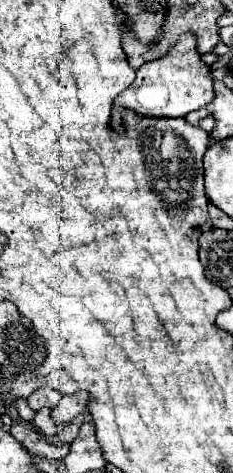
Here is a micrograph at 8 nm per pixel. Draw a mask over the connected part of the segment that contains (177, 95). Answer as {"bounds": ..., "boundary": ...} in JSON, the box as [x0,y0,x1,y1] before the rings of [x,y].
{"bounds":[113,32,215,130],"boundary":[[[185,32],[185,36],[181,36],[177,44],[163,58],[145,62],[137,70],[137,78],[133,80],[133,84],[121,96],[117,96],[119,100],[115,102],[113,126],[121,130],[119,124],[121,108],[129,108],[145,116],[183,118],[185,114],[207,106],[213,100],[213,96],[215,94],[213,94],[211,68],[201,60],[201,54],[197,52],[197,36],[193,32]]]}

